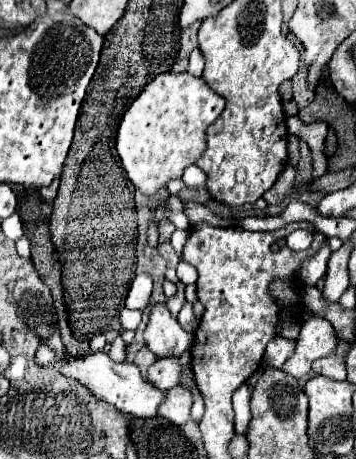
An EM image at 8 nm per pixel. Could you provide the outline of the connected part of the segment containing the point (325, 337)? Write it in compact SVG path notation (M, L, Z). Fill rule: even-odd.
M311 317L301 327L301 337L295 345L295 351L291 357L283 363L281 371L293 375L293 377L305 377L309 375L309 365L317 357L325 357L333 353L337 347L337 337L333 333L333 325L327 319Z

